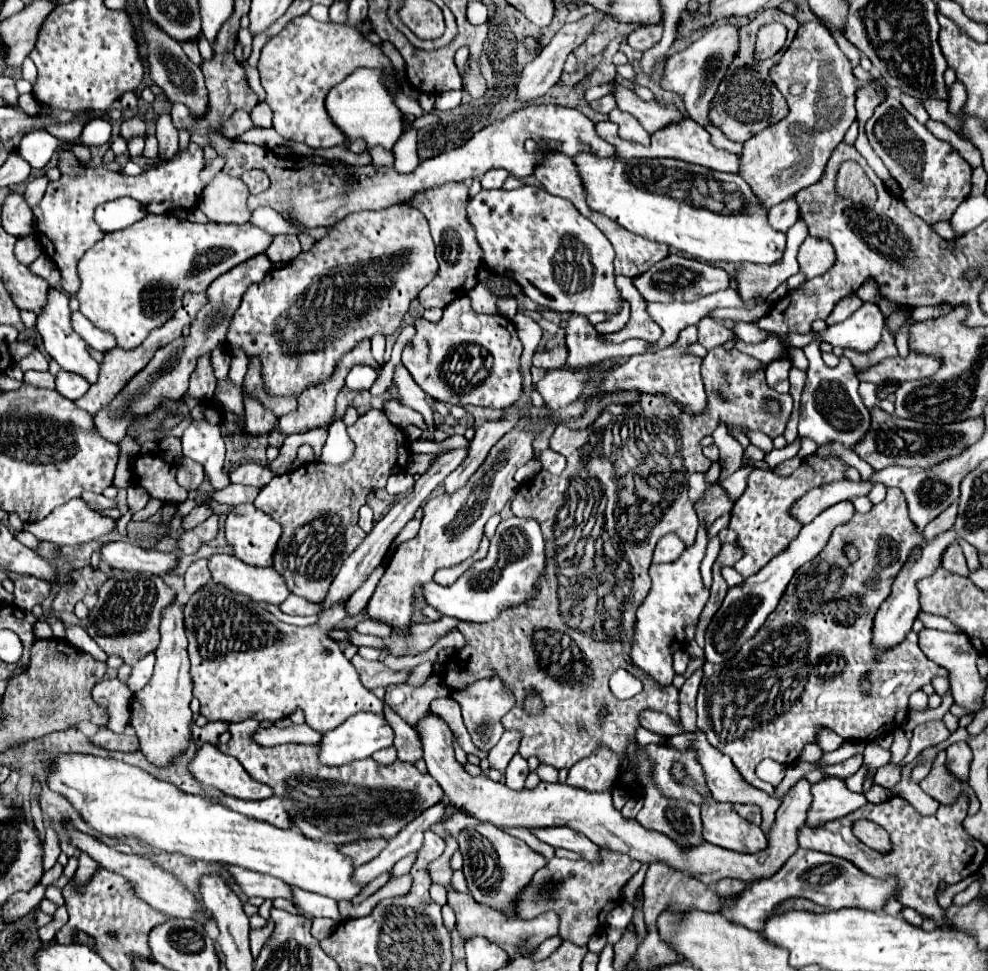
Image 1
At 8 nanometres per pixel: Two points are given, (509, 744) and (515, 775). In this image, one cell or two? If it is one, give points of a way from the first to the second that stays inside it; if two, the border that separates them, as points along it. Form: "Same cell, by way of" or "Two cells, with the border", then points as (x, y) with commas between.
Two cells, with the border (504, 774), (504, 772), (507, 770), (508, 764), (510, 763), (510, 760), (513, 758), (513, 755), (515, 755), (515, 753), (518, 752)

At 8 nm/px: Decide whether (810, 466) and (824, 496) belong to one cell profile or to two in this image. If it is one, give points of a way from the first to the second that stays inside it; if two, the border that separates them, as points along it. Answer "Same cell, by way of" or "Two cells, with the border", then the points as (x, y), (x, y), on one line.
Two cells, with the border (801, 526), (797, 518), (794, 518), (794, 515), (791, 513), (791, 507), (809, 491), (847, 478)

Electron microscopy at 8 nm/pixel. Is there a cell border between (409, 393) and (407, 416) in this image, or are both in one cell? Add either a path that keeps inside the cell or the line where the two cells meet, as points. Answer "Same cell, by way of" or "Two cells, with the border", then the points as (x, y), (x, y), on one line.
Two cells, with the border (398, 399), (403, 405), (406, 405), (407, 407), (414, 409), (417, 413), (420, 413), (423, 416), (425, 423), (428, 425), (428, 432), (433, 435)

